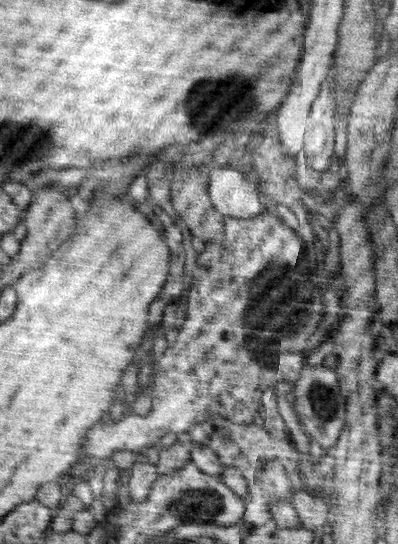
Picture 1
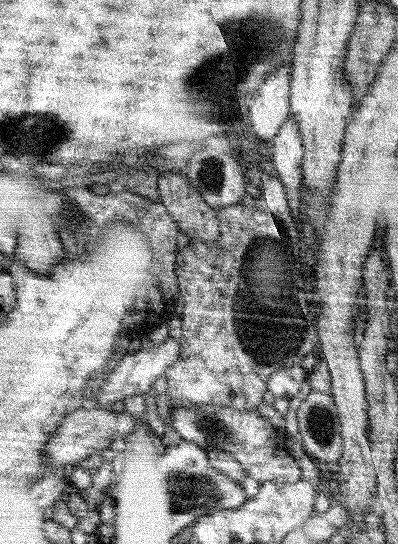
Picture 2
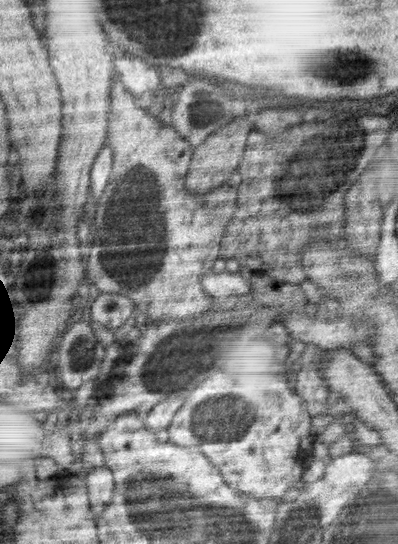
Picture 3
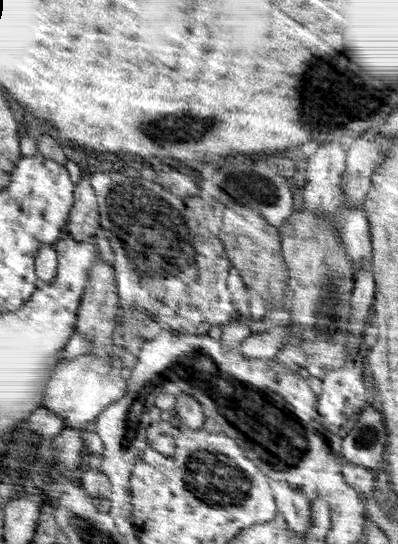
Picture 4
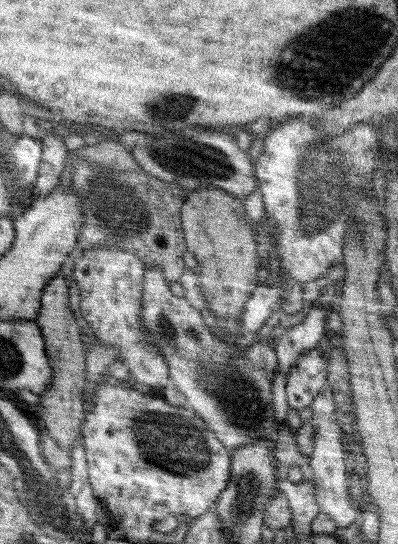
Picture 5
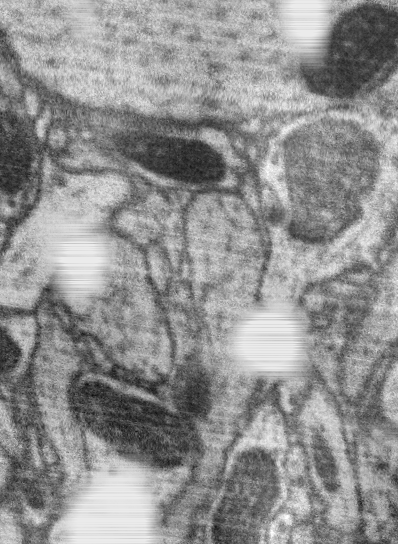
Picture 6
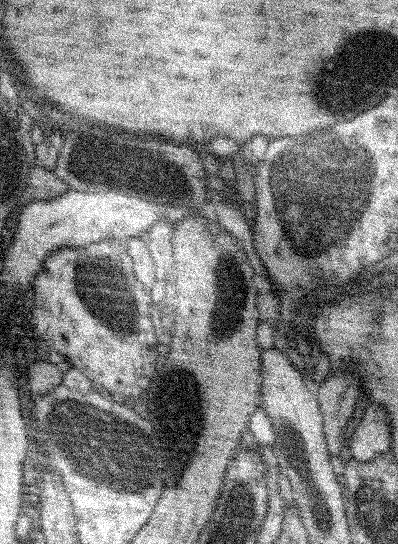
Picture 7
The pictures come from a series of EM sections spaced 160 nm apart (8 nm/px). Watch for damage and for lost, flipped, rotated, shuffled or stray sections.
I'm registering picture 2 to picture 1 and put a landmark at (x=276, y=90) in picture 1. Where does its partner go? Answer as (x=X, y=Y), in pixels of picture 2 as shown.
(x=252, y=47)

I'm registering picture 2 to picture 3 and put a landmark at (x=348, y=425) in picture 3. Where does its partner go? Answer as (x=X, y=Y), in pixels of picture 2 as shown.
(x=54, y=492)

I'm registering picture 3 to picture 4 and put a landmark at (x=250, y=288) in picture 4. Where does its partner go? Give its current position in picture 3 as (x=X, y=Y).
(x=210, y=218)

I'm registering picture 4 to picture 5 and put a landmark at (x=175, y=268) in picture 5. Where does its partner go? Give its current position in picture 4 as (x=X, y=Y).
(x=212, y=294)

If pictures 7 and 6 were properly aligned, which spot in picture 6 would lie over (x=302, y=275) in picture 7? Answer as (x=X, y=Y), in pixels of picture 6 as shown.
(x=317, y=252)

